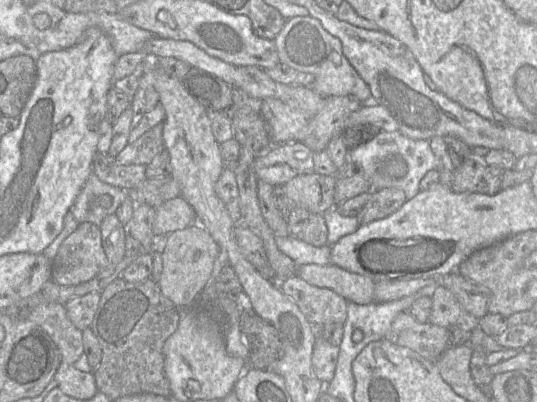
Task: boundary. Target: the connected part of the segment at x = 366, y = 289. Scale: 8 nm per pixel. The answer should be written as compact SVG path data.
M307 264L298 267L297 275L307 283L328 288L348 302L367 305L374 302L375 282L367 277L344 270L334 264Z

